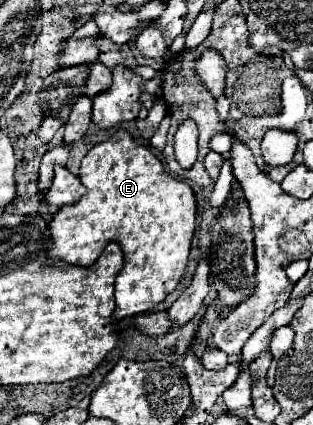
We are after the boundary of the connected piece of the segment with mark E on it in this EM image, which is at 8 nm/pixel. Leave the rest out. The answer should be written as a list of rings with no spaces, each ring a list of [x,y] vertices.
[[[118,129],[112,139],[94,145],[82,159],[78,177],[86,187],[86,195],[76,205],[64,205],[58,209],[58,213],[54,213],[50,221],[50,235],[54,245],[50,247],[48,255],[72,265],[86,267],[100,257],[110,241],[116,241],[124,251],[124,269],[118,274],[115,283],[114,321],[156,307],[170,291],[176,289],[188,263],[196,229],[196,195],[192,187],[186,181],[168,175],[162,161],[148,147],[138,145],[126,129]]]

